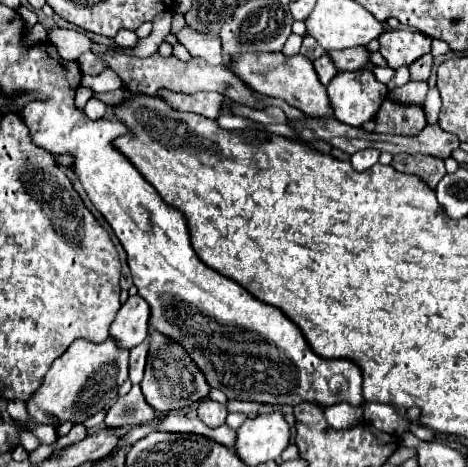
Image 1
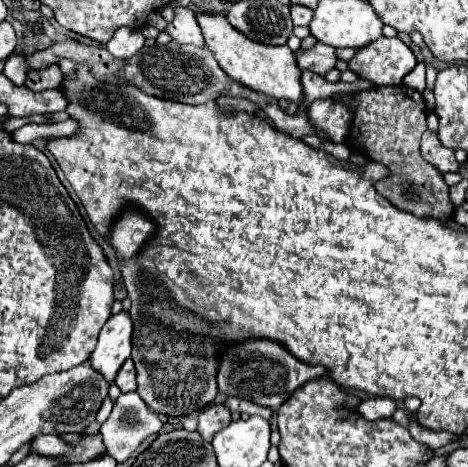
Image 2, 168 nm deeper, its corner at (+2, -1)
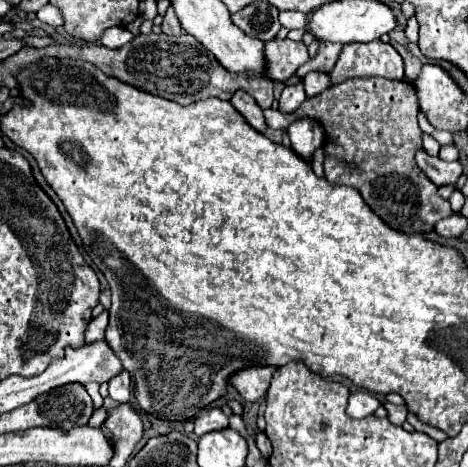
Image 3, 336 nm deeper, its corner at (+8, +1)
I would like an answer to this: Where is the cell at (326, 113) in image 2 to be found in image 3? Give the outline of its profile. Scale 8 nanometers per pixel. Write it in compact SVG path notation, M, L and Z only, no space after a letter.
M304 118L304 122L294 122L288 128L288 136L290 148L306 162L312 162L314 152L324 144L324 132L316 122L308 122L308 118Z

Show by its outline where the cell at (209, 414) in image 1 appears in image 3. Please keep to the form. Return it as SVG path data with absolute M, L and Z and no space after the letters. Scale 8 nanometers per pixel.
M204 408L198 412L198 416L194 418L194 434L196 436L204 436L208 432L214 432L214 430L224 430L228 428L228 416L220 410L220 408Z

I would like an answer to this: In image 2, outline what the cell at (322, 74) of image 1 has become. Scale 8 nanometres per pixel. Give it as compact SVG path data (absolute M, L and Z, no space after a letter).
M304 70L304 72L302 72L302 86L304 86L306 104L310 104L312 100L326 98L326 96L332 96L332 94L336 94L336 92L355 92L370 89L375 85L364 79L358 79L353 83L332 83L328 82L324 76L312 72L312 70Z

